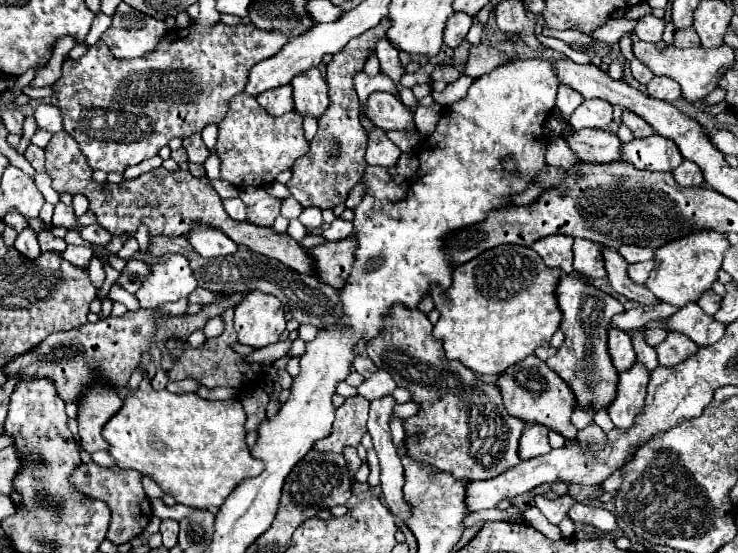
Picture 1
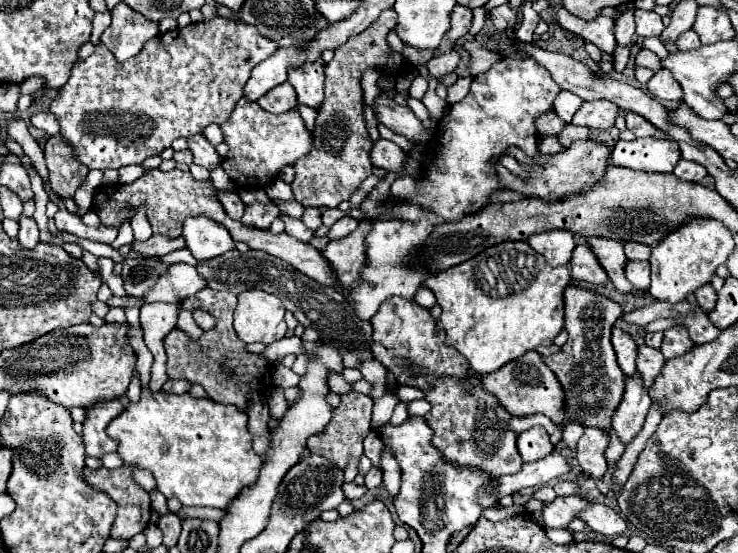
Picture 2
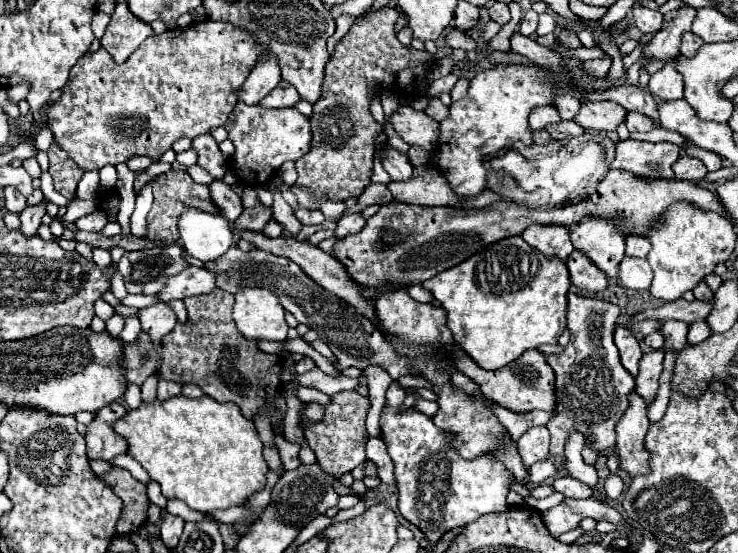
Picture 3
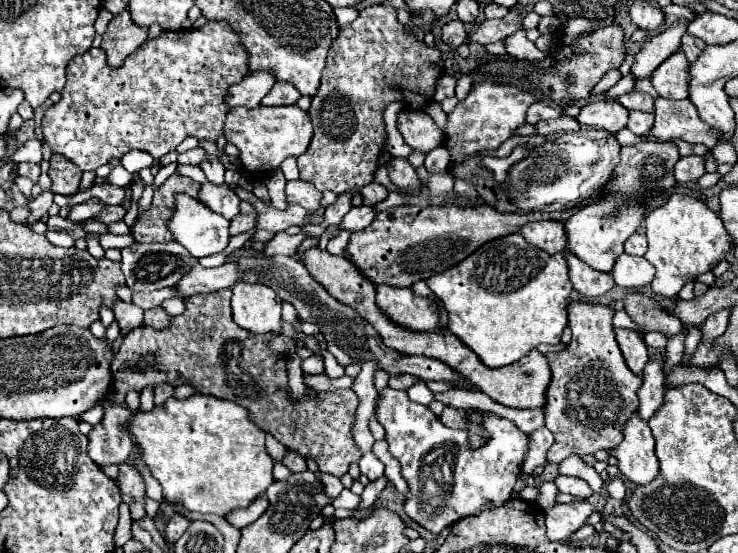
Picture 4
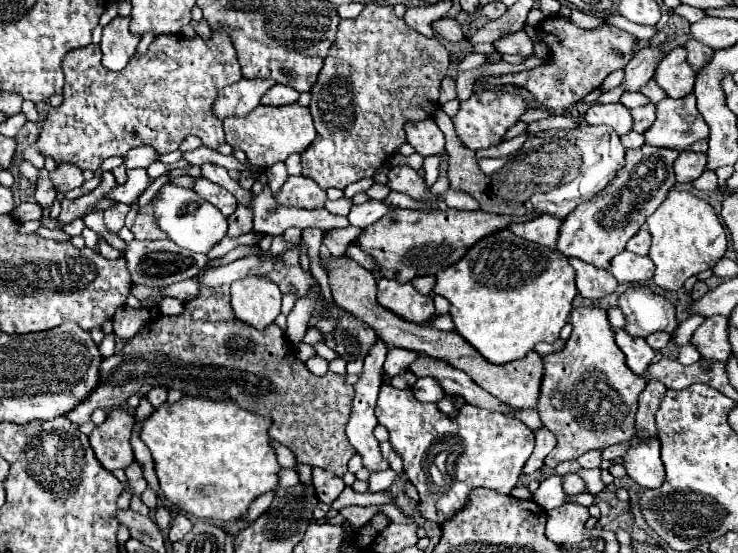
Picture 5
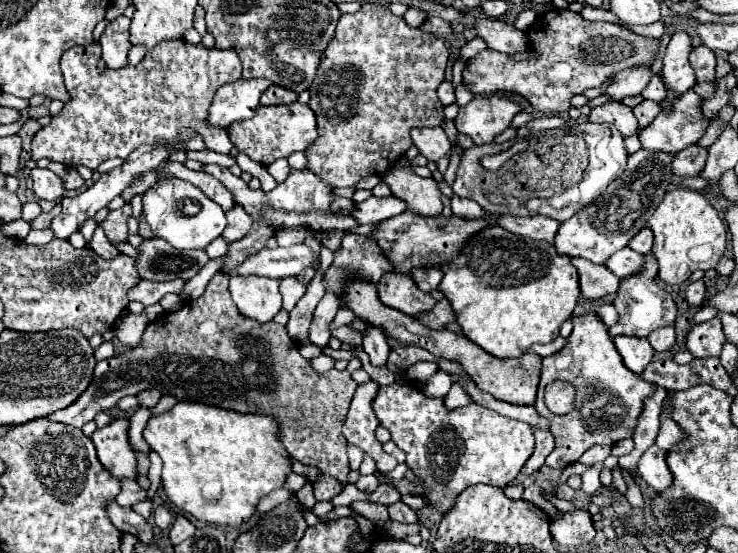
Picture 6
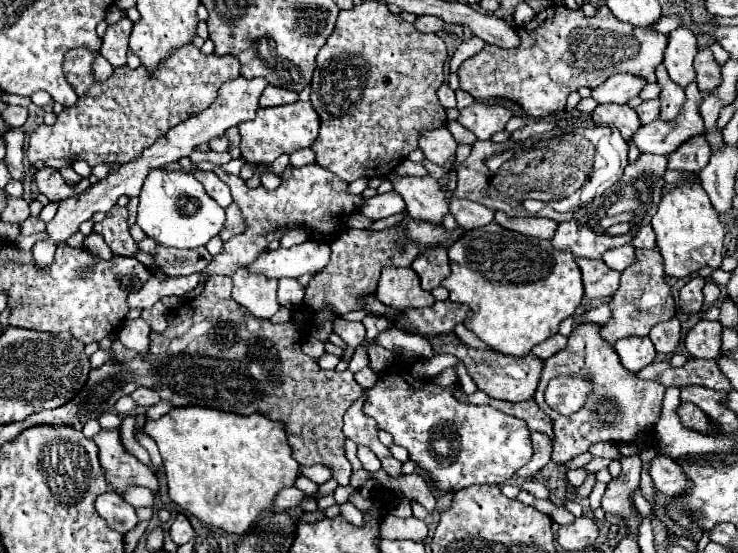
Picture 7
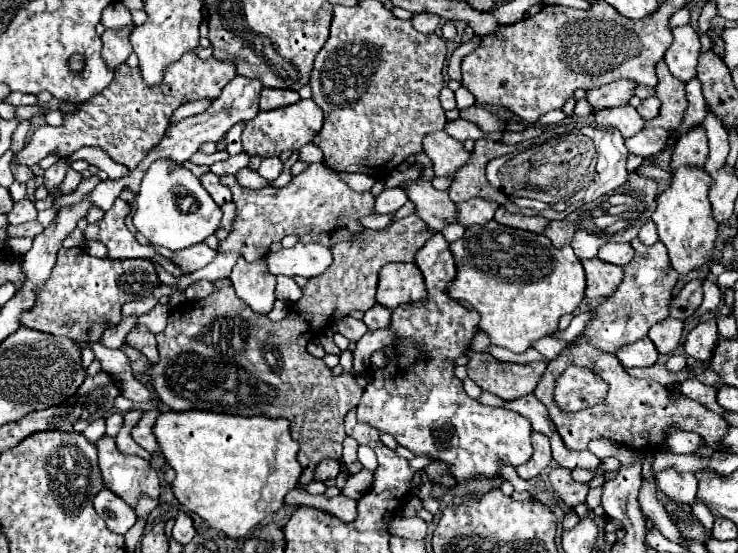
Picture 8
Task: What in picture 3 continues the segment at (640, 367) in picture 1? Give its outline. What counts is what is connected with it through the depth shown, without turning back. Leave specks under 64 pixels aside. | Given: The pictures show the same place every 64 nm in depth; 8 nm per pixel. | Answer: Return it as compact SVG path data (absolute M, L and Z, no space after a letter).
M632 390L628 402L630 404L624 416L616 424L616 450L620 456L620 468L626 470L630 476L636 476L648 472L648 452L644 448L644 438L648 432L648 404L636 390Z

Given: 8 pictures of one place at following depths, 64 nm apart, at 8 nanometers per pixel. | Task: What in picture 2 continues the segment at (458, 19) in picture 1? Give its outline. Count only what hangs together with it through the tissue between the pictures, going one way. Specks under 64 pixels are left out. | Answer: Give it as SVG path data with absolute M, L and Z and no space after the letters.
M456 6L450 18L450 30L448 30L448 38L452 44L456 44L460 38L464 38L470 30L470 22L472 22L472 10L468 10L466 6Z

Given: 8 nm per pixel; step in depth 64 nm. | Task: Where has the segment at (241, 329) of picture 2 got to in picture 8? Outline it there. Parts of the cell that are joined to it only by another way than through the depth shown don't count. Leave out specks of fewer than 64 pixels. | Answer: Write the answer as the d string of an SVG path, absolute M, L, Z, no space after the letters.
M240 258L230 274L230 280L234 284L236 296L254 312L268 314L274 308L276 278L268 272L264 260L246 262Z

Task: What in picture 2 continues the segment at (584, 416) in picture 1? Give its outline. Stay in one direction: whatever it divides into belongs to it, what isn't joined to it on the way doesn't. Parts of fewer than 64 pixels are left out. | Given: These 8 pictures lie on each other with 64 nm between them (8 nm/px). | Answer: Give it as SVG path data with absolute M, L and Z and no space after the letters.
M568 424L564 430L562 430L562 442L566 442L568 448L576 450L576 442L578 438L584 434L584 426L580 424Z

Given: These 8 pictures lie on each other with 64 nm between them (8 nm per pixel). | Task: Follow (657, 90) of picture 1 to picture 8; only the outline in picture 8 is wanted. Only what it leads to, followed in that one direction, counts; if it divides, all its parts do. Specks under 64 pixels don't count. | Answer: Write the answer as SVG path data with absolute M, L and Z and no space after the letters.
M686 24L672 30L672 46L664 54L664 62L668 64L668 70L672 76L676 76L682 82L688 82L696 76L696 64L700 56L700 40L696 30Z

